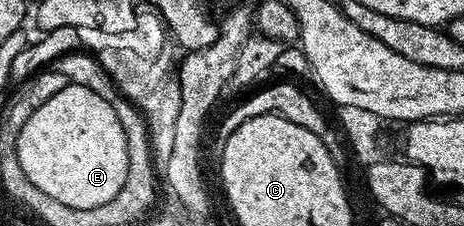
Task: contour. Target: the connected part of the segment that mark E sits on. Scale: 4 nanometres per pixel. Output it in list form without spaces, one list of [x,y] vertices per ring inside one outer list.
[[[66,83],[64,86],[58,87],[57,91],[48,100],[40,101],[36,105],[34,113],[31,114],[26,124],[19,130],[17,135],[17,158],[18,168],[23,170],[23,174],[30,180],[32,187],[41,191],[38,193],[42,197],[59,202],[63,206],[71,206],[75,210],[91,210],[111,202],[111,198],[115,198],[115,194],[119,194],[119,190],[123,190],[123,182],[127,182],[127,166],[129,165],[131,154],[127,150],[127,134],[123,134],[123,126],[119,122],[119,114],[115,114],[111,102],[99,98],[99,94],[95,94],[95,90],[87,90],[87,86]]]

